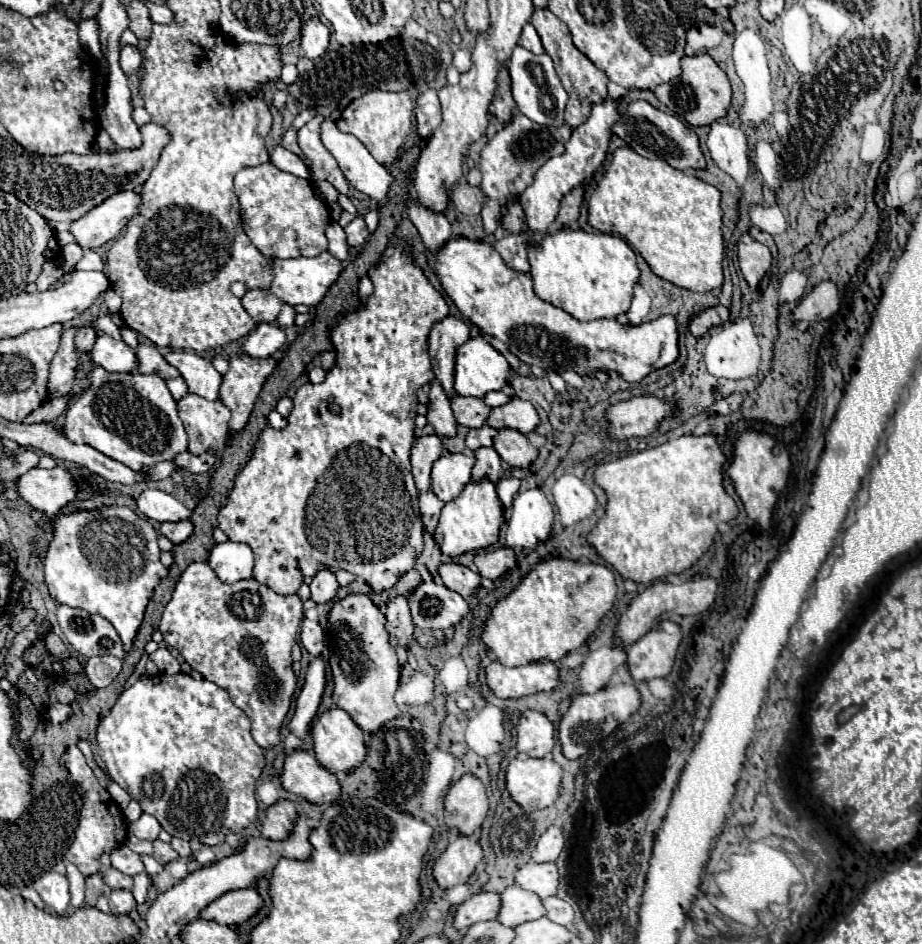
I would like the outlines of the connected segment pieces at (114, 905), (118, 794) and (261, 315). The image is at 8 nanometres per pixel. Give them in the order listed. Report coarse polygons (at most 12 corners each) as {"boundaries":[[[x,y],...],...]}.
{"boundaries":[[[111,891],[113,915],[131,913],[137,907],[131,891]],[[105,775],[107,791],[113,801],[125,809],[131,801],[129,793]],[[271,291],[243,295],[243,307],[255,323],[273,323],[281,301]]]}

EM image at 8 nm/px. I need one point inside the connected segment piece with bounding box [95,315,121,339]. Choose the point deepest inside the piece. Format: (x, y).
(104, 324)

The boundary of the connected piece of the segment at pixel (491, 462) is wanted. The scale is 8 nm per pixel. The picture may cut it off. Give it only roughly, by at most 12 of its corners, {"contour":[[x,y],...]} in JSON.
{"contour":[[493,447],[475,451],[473,481],[503,477],[501,457]]}

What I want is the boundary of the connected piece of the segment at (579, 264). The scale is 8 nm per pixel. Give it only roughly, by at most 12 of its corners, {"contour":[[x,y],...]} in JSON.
{"contour":[[619,235],[527,243],[535,293],[579,321],[627,313],[639,269]]}

